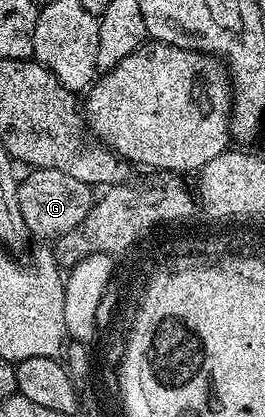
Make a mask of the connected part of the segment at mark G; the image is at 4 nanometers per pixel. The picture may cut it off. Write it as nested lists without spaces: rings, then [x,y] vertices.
[[[57,170],[27,171],[28,175],[18,182],[18,208],[22,208],[22,220],[26,220],[26,228],[33,239],[61,238],[73,228],[79,228],[82,220],[90,212],[94,201],[93,187],[87,186],[82,180],[74,180],[74,176],[66,176],[66,172]]]

